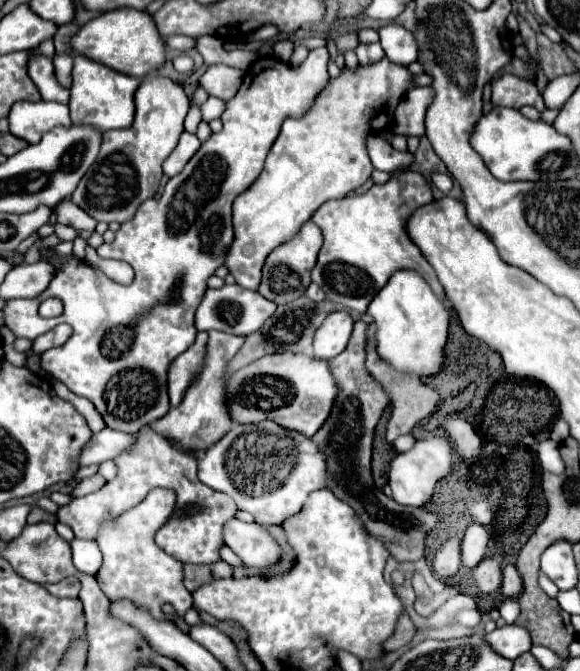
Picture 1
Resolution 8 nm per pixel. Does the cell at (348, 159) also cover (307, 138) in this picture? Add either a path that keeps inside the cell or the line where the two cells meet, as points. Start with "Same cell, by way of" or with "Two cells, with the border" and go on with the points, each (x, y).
Same cell, by way of (329, 148)

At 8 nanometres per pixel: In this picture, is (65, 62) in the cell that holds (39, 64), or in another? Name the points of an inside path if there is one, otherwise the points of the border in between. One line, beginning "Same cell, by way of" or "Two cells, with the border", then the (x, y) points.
Two cells, with the border (53, 58), (53, 67), (56, 80), (59, 82), (59, 85), (62, 85), (64, 88), (69, 89)

